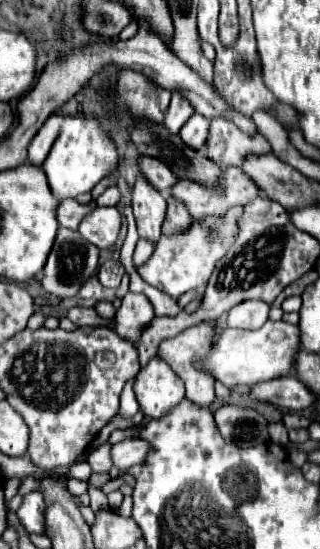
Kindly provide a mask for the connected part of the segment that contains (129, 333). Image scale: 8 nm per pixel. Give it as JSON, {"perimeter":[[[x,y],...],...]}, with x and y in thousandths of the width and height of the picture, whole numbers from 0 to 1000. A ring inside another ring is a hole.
{"perimeter":[[[400,530],[394,541],[381,545],[375,563],[363,566],[356,603],[375,617],[394,617],[400,625],[419,625],[431,632],[444,603],[469,592],[475,581],[481,581],[481,563],[469,548],[450,537]]]}

